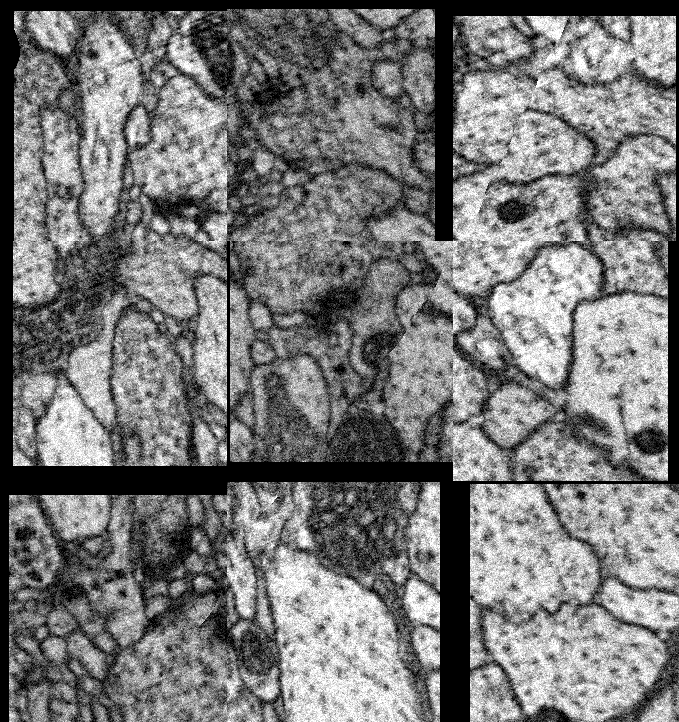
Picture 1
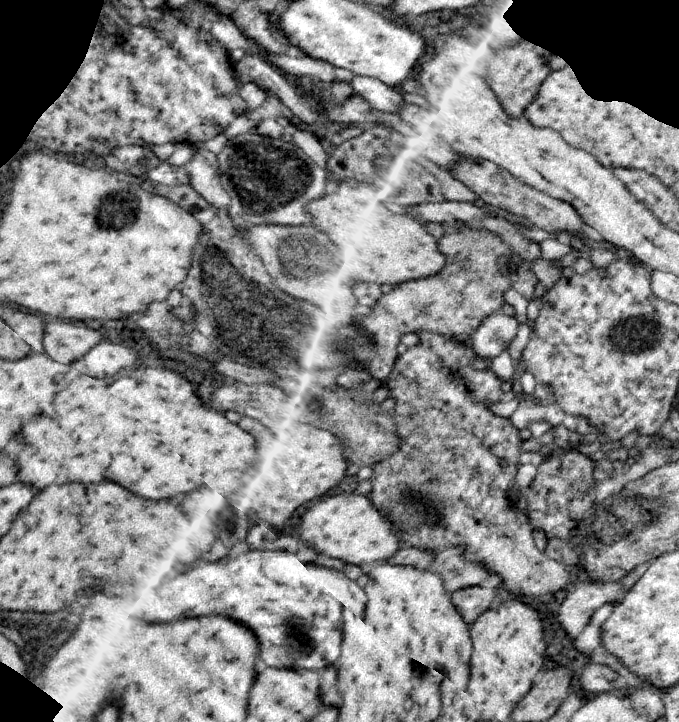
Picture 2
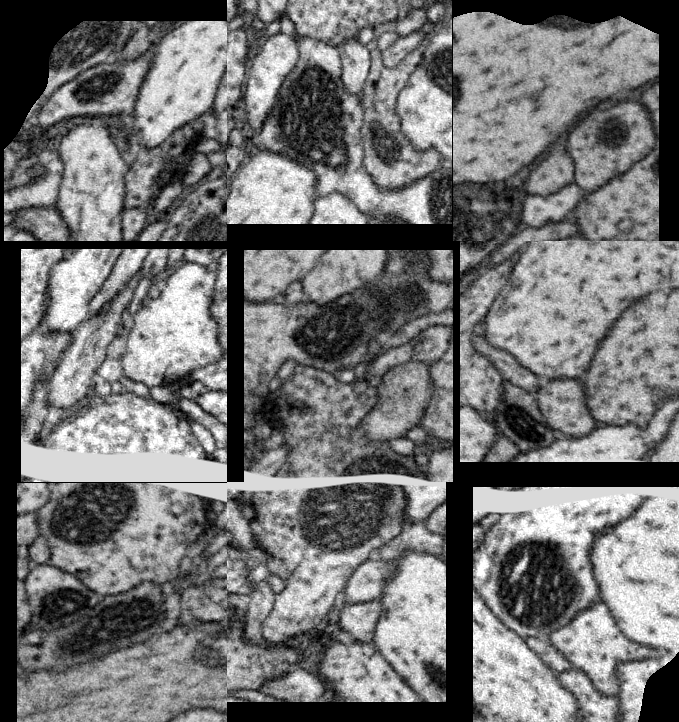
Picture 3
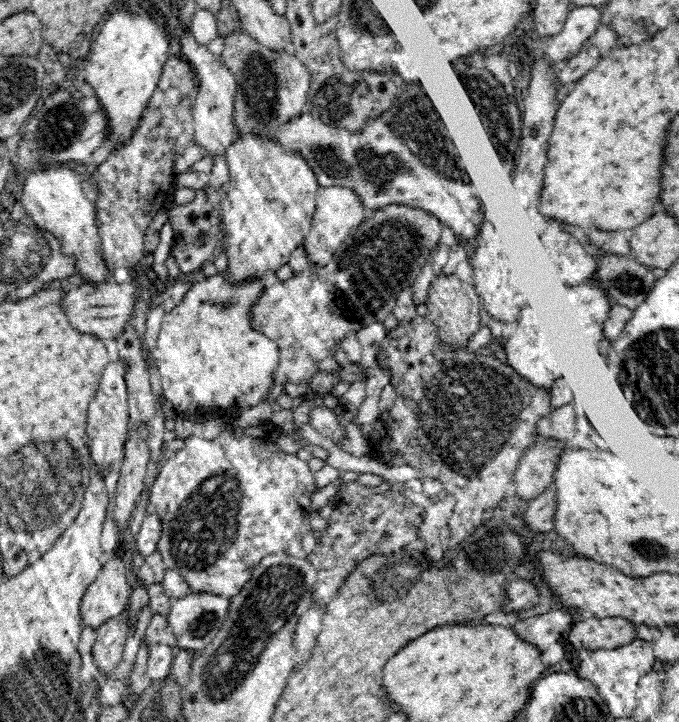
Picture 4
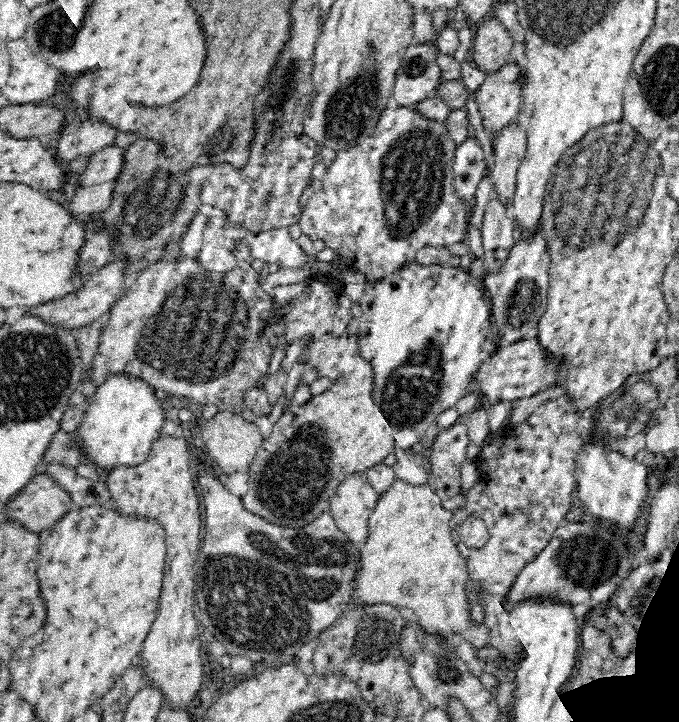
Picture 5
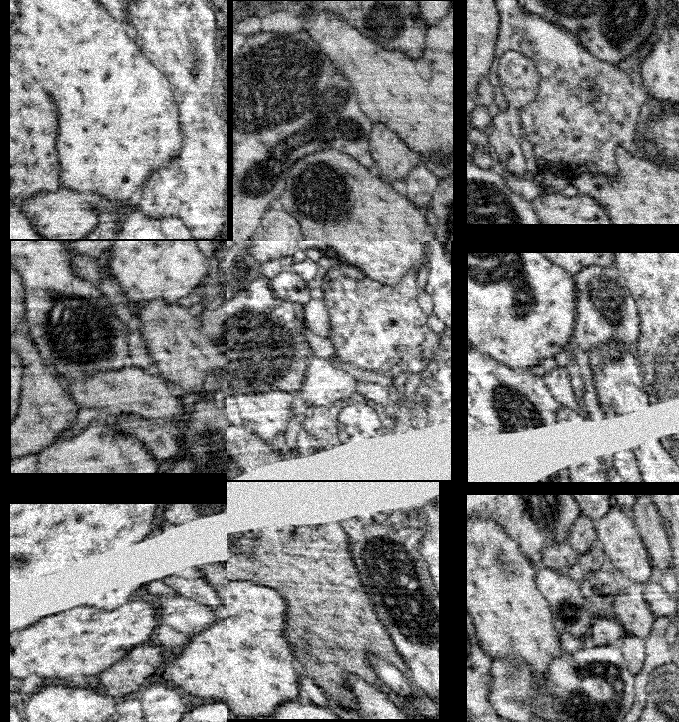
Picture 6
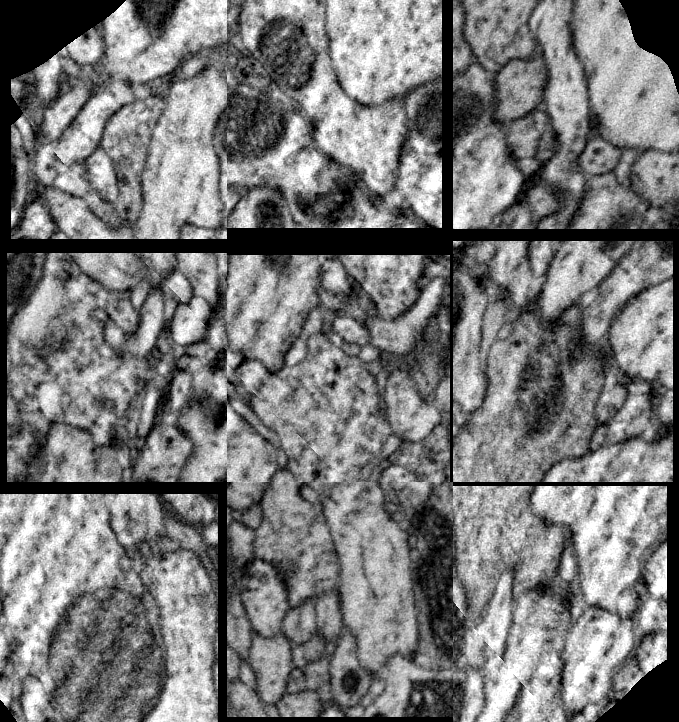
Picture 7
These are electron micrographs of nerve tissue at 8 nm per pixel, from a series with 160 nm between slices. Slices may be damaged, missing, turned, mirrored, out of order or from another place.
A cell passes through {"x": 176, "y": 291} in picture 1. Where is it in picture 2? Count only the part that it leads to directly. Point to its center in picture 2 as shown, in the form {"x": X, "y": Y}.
{"x": 452, "y": 304}

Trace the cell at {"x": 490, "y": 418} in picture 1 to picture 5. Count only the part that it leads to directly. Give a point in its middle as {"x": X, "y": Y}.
{"x": 42, "y": 503}

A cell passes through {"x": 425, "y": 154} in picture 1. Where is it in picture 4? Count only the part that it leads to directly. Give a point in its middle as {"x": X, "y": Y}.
{"x": 539, "y": 515}

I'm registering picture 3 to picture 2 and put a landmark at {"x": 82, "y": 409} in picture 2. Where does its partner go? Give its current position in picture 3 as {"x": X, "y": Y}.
{"x": 582, "y": 242}

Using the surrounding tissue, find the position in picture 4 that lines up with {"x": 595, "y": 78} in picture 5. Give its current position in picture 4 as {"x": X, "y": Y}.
{"x": 29, "y": 587}

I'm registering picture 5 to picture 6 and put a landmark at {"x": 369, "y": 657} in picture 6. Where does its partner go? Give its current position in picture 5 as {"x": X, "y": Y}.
{"x": 234, "y": 36}

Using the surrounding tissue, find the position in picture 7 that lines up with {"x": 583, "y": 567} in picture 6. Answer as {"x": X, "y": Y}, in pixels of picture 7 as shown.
{"x": 309, "y": 671}

